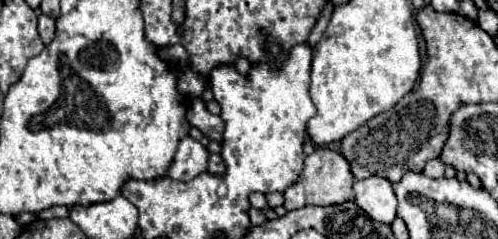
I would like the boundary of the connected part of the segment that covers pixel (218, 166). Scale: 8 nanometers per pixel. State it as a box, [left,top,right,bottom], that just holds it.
[208,155,226,175]

